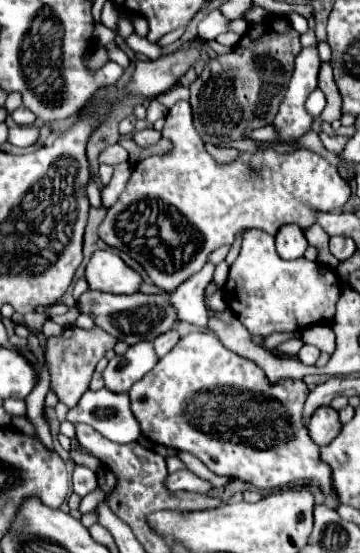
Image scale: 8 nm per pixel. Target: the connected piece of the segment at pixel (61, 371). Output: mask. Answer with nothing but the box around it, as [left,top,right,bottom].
[47,327,119,407]

